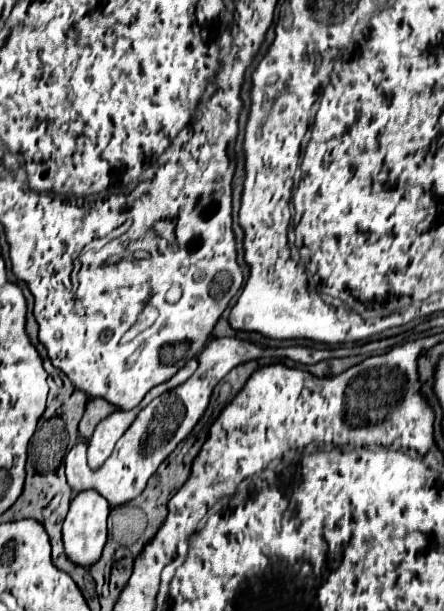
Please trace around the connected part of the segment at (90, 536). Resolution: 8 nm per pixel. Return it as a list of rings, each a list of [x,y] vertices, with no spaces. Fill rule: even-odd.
[[[87,489],[71,499],[71,509],[67,513],[67,519],[63,521],[63,543],[65,553],[73,563],[89,567],[101,557],[103,545],[107,541],[107,517],[109,517],[109,503],[97,491]]]

